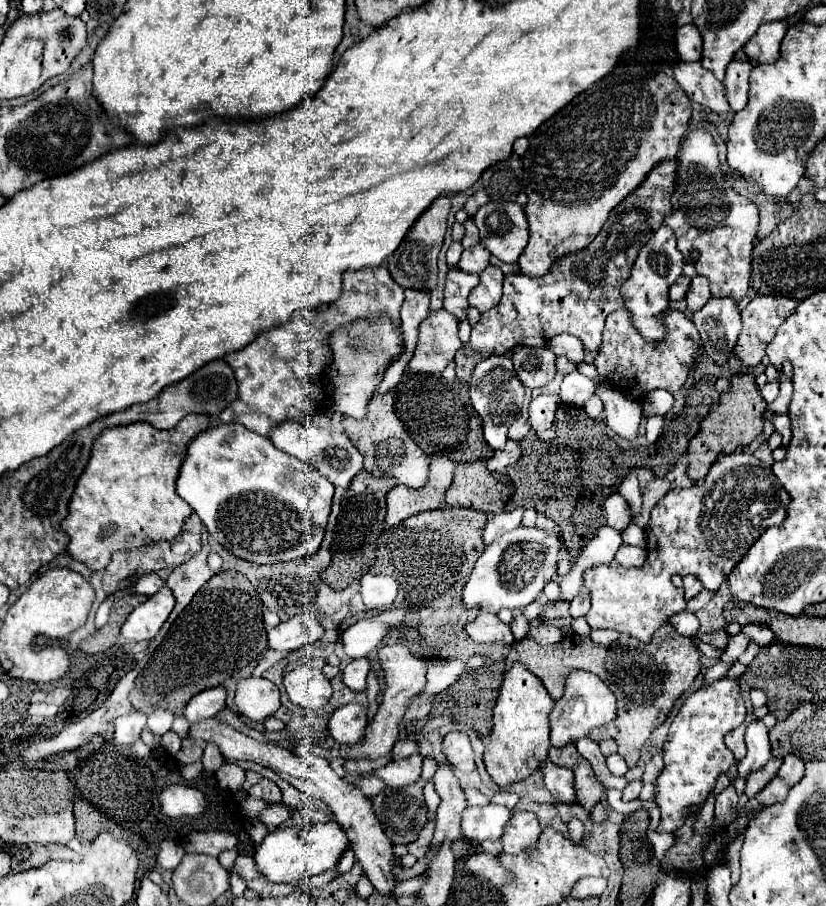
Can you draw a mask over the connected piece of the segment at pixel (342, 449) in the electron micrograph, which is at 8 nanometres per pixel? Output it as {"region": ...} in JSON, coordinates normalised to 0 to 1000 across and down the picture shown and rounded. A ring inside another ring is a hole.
{"region":[[[343,467],[340,471],[328,476],[328,487],[343,500],[350,500],[374,513],[379,513],[391,526],[396,526],[406,538],[423,538],[425,529],[439,518],[439,502],[427,493],[418,478],[406,474],[386,474],[379,469],[364,467]]]}

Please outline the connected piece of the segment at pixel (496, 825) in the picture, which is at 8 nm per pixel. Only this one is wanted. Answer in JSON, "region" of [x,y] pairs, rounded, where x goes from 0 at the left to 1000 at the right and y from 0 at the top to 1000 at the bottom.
{"region":[[[607,889],[565,891],[558,897],[558,922],[568,928],[604,926],[609,911],[616,906],[619,895]]]}

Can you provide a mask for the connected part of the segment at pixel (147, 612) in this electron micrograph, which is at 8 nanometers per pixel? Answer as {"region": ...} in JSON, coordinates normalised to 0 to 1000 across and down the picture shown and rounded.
{"region":[[[202,648],[192,650],[185,659],[180,659],[176,666],[171,666],[149,688],[146,692],[146,703],[151,708],[166,710],[176,705],[185,705],[200,683],[205,681],[209,672],[209,657]]]}

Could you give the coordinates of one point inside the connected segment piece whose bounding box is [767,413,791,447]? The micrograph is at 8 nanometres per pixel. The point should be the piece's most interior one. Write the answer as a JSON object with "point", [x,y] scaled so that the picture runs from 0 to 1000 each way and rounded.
{"point":[944,465]}

